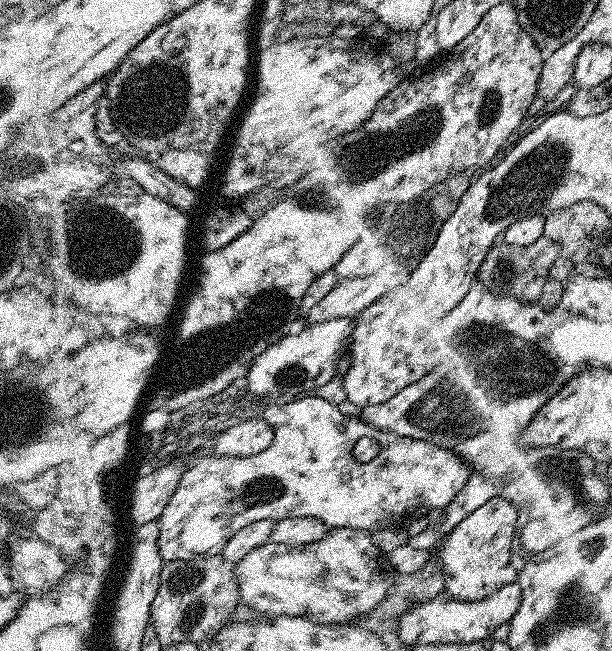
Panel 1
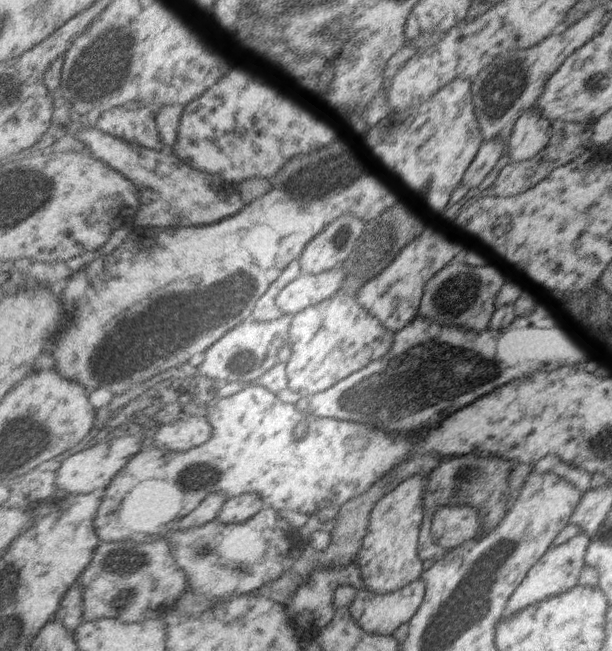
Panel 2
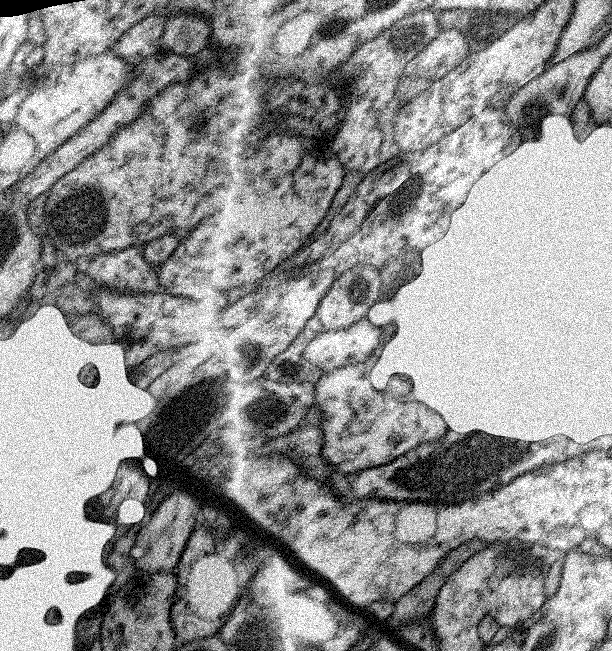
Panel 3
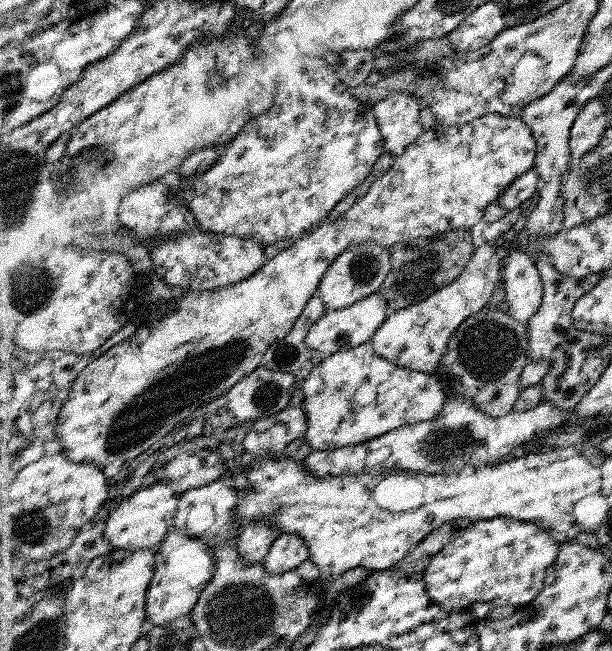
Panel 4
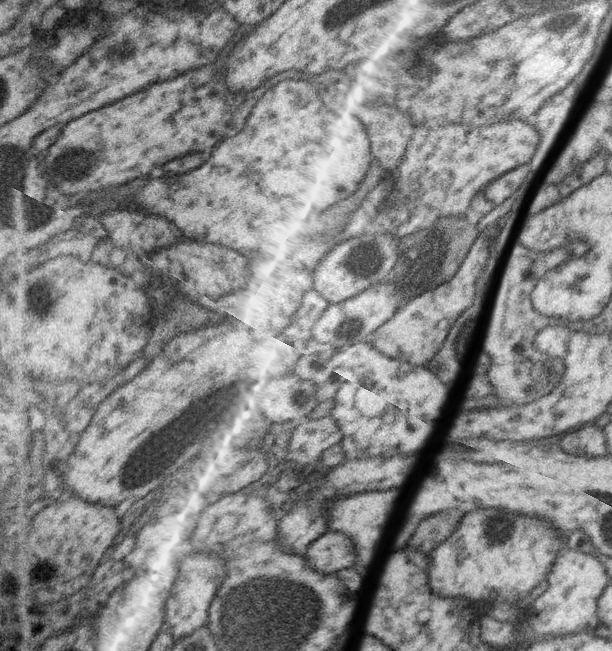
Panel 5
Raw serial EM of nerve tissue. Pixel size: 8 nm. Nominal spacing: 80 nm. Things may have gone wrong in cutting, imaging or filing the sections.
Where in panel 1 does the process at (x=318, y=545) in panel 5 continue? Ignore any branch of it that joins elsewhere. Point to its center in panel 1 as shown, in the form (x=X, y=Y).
(x=299, y=532)

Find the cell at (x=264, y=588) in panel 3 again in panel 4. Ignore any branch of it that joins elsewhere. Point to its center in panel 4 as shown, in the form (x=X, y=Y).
(x=255, y=542)

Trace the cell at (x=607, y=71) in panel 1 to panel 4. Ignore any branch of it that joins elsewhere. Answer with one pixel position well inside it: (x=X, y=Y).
(x=587, y=133)

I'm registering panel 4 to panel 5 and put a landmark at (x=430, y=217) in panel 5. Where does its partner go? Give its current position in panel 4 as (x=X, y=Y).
(x=434, y=218)

